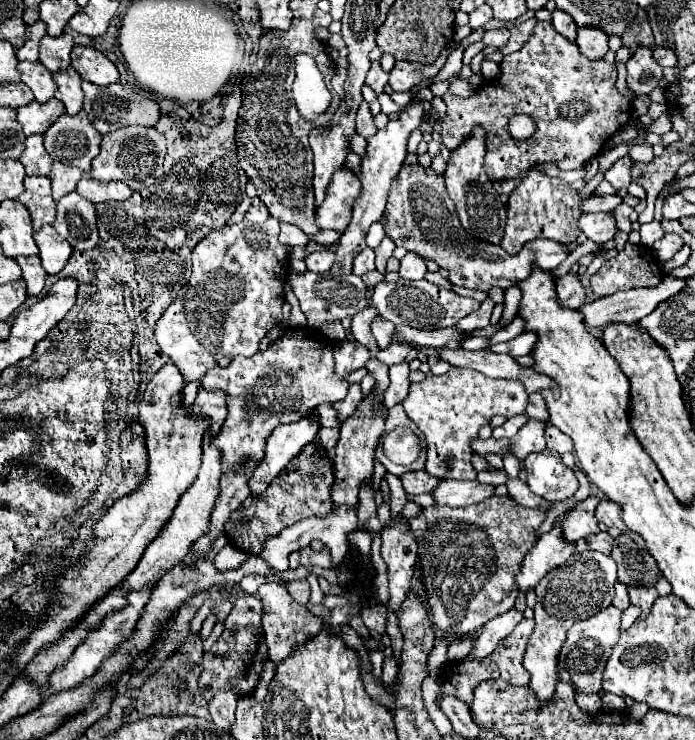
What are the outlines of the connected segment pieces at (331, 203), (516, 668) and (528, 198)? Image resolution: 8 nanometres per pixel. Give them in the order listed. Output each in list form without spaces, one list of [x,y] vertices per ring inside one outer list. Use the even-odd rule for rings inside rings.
[[[346,167],[338,169],[326,189],[326,199],[316,207],[316,225],[344,233],[352,217],[352,205],[360,195],[358,177]]]
[[[522,619],[516,629],[504,637],[498,647],[484,659],[480,661],[462,661],[462,663],[454,663],[450,665],[450,669],[444,669],[442,671],[442,693],[448,693],[448,695],[456,695],[458,699],[462,699],[464,703],[472,703],[472,695],[474,695],[474,689],[478,683],[482,681],[488,681],[488,679],[504,679],[504,681],[510,681],[512,685],[528,685],[530,677],[528,677],[528,671],[524,669],[522,665],[522,655],[524,655],[524,649],[528,645],[528,639],[534,631],[534,621],[532,619]]]
[[[530,169],[526,179],[512,191],[508,199],[508,221],[500,247],[506,253],[516,255],[528,241],[534,239],[552,239],[564,245],[574,243],[580,235],[580,229],[576,225],[582,215],[578,209],[580,201],[582,199],[578,197],[578,191],[574,191],[568,183],[560,179],[550,179],[538,169]]]

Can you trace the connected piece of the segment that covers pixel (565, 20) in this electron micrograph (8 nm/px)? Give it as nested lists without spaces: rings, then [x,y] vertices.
[[[556,9],[554,13],[552,13],[552,27],[560,33],[560,35],[564,35],[566,39],[576,39],[576,25],[574,25],[574,21],[570,19],[570,17],[566,17],[566,13],[562,13],[560,9]]]

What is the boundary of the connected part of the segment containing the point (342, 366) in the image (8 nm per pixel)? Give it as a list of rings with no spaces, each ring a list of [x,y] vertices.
[[[342,341],[334,349],[334,361],[336,361],[336,373],[346,379],[348,373],[364,367],[364,363],[370,359],[370,351],[360,345],[358,341]]]

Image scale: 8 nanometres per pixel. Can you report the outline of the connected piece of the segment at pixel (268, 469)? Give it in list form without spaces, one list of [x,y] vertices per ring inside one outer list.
[[[306,417],[298,423],[280,425],[272,431],[266,441],[266,455],[250,479],[250,495],[254,499],[260,499],[270,481],[288,465],[292,457],[296,457],[296,453],[300,453],[304,445],[316,437],[318,429],[320,427]]]

